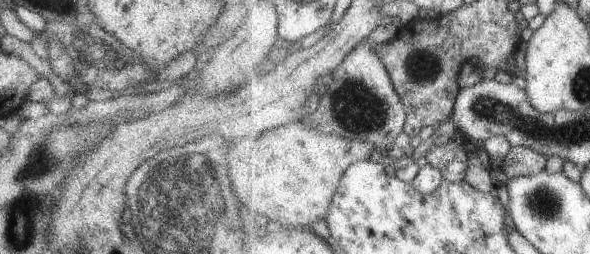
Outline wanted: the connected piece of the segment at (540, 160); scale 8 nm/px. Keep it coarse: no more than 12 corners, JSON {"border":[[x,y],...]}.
{"border":[[519,145],[499,167],[510,180],[539,174],[546,154]]}

